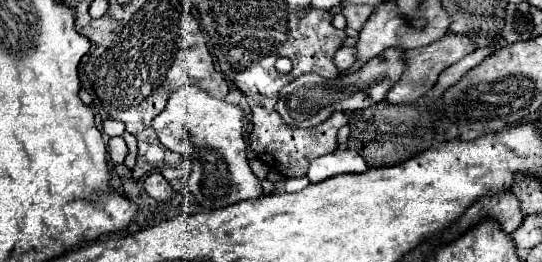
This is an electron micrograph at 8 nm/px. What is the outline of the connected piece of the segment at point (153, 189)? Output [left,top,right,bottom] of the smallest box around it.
[145,172,175,202]

